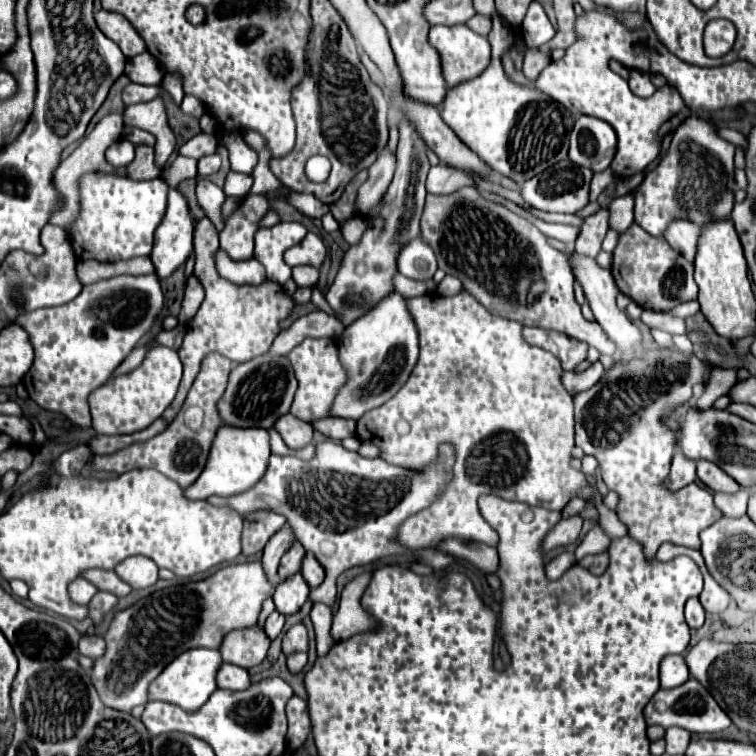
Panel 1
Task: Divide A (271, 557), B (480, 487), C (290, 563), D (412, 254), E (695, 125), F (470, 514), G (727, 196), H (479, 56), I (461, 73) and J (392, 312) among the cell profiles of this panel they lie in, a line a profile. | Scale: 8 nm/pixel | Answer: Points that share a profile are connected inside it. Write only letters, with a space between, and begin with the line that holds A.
A
B F
C
D
E G
H I
J

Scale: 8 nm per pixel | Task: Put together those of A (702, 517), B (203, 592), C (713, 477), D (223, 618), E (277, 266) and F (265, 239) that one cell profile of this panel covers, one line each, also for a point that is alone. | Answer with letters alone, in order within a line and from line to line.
A
B D
C
E F

